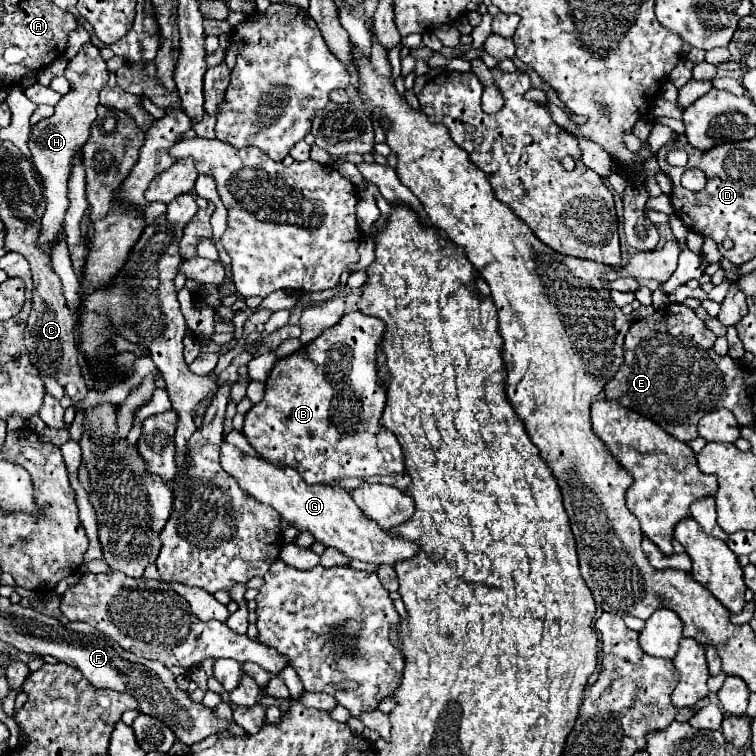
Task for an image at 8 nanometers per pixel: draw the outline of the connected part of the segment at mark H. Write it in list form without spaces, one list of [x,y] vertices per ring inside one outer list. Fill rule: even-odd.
[[[87,42],[87,44],[81,46],[81,50],[75,54],[75,58],[69,60],[65,76],[75,86],[75,92],[65,94],[59,100],[59,104],[55,106],[55,114],[51,118],[37,122],[33,126],[33,132],[31,132],[31,138],[29,138],[33,164],[43,178],[43,196],[47,200],[47,210],[45,210],[45,216],[43,216],[43,230],[41,230],[41,236],[39,236],[39,246],[45,252],[49,252],[51,244],[55,242],[55,238],[61,232],[63,218],[65,218],[65,212],[67,212],[67,206],[69,206],[67,180],[69,180],[69,174],[71,174],[71,162],[73,162],[73,156],[87,142],[91,122],[95,120],[95,106],[99,104],[99,92],[103,90],[103,86],[109,80],[109,70],[107,70],[107,62],[99,54],[99,48],[93,46],[91,42]]]

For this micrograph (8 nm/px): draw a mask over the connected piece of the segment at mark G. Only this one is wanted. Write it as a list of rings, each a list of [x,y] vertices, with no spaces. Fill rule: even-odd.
[[[233,444],[221,446],[221,466],[227,470],[227,474],[231,474],[237,480],[239,488],[247,492],[251,498],[255,498],[261,504],[273,506],[281,514],[281,518],[287,520],[291,526],[295,526],[297,530],[309,530],[315,536],[315,540],[319,540],[325,546],[337,548],[349,558],[375,564],[395,564],[399,560],[409,560],[417,552],[417,548],[413,546],[415,542],[393,538],[387,530],[379,528],[377,524],[371,524],[371,520],[367,520],[363,512],[355,508],[351,494],[343,488],[327,484],[309,486],[293,468],[267,464],[263,458],[243,454]]]

